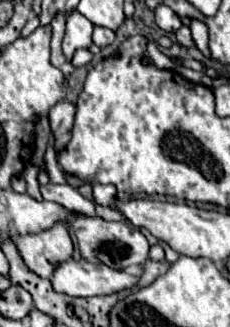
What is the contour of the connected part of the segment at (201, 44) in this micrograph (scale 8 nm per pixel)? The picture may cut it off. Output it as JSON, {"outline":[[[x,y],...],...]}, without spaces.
{"outline":[[[195,19],[191,21],[191,35],[193,35],[193,41],[197,45],[197,49],[207,57],[207,59],[213,59],[211,57],[211,51],[209,51],[209,45],[207,45],[207,31],[205,31],[205,25],[203,23],[197,23]]]}

